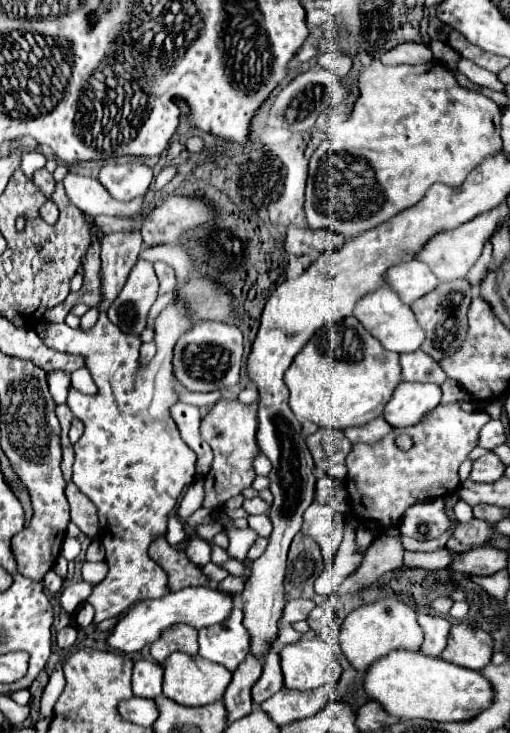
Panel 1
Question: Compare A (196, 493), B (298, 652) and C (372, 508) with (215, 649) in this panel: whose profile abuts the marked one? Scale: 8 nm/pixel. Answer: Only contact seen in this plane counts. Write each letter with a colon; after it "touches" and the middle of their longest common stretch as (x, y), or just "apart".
A: apart
B: apart
C: apart

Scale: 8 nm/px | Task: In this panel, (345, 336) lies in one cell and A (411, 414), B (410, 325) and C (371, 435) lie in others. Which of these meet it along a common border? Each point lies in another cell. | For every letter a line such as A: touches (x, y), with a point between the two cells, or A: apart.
A: touches (390, 398)
B: touches (374, 336)
C: touches (362, 424)

